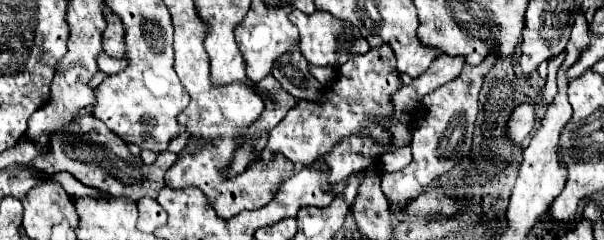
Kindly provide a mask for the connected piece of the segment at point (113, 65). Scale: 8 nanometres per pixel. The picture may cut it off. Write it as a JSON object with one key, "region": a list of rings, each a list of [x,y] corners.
{"region":[[[107,53],[99,55],[99,67],[101,67],[103,73],[111,73],[113,75],[115,71],[123,71],[123,67],[127,67],[127,65],[129,65],[127,59],[113,59]]]}

